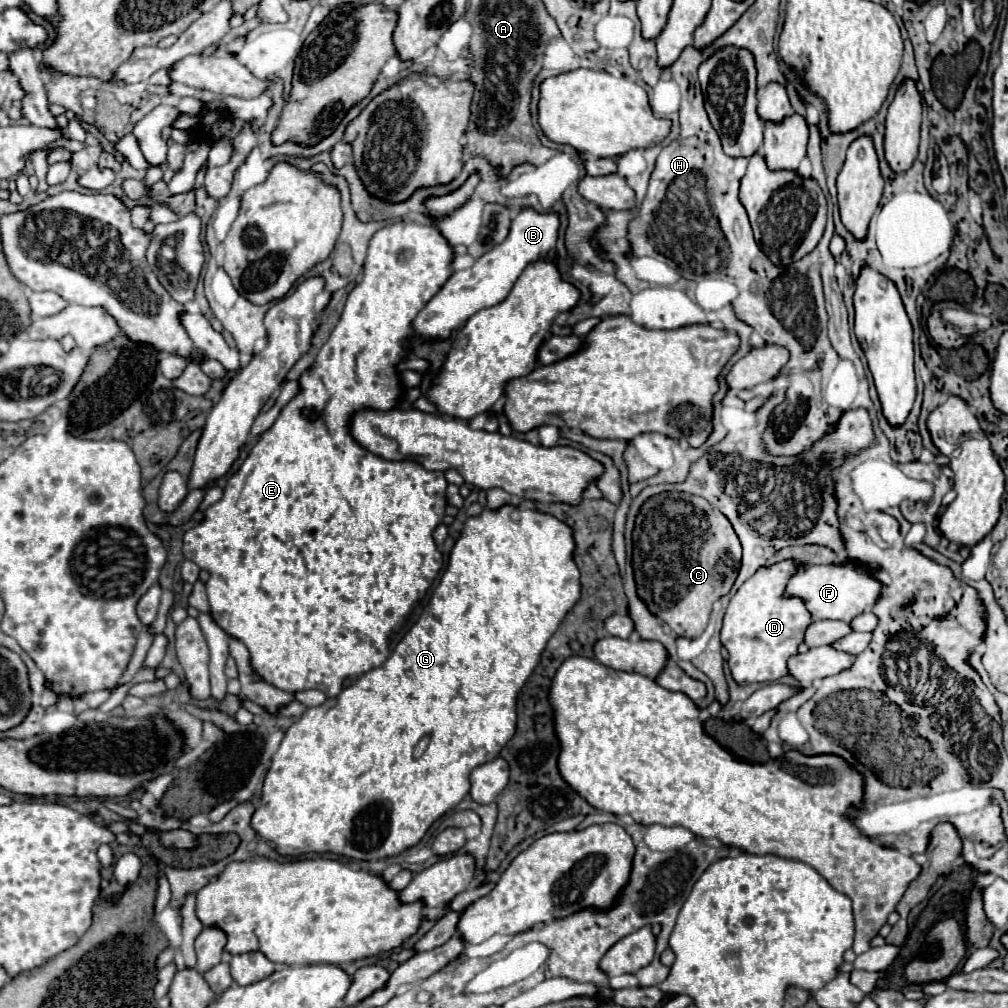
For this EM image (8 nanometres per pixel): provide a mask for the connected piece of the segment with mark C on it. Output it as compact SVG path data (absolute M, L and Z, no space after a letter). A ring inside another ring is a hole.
M679 491L661 493L645 501L637 517L639 519L635 519L635 529L631 535L633 539L631 563L635 573L637 595L655 617L659 617L661 621L665 621L665 625L669 625L669 629L677 637L697 639L707 627L713 603L723 595L727 595L733 587L733 581L741 565L739 537L735 535L729 519L723 513L715 511L705 499Z

